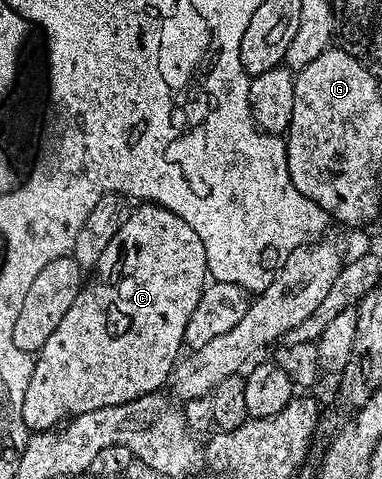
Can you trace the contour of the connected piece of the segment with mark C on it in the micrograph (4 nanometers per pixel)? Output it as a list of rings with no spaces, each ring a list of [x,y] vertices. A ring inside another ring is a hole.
[[[146,201],[140,203],[140,207],[132,215],[130,212],[124,218],[113,241],[109,241],[109,245],[105,245],[105,253],[101,253],[97,265],[90,272],[83,288],[79,290],[77,301],[73,301],[73,305],[69,305],[69,313],[65,313],[65,317],[61,317],[61,325],[57,325],[57,329],[53,329],[53,333],[49,333],[49,341],[45,341],[43,348],[34,356],[29,377],[29,389],[25,389],[25,401],[21,405],[21,417],[28,432],[49,431],[53,427],[66,423],[68,419],[74,419],[81,413],[89,413],[93,409],[105,409],[109,405],[128,403],[143,395],[154,395],[162,388],[159,387],[162,383],[164,386],[170,380],[175,364],[185,347],[183,341],[185,325],[189,325],[189,316],[192,315],[193,308],[197,306],[197,301],[201,301],[201,293],[209,282],[205,245],[201,245],[201,237],[197,237],[197,233],[193,233],[193,228],[185,225],[185,221],[181,221],[181,217],[177,217],[169,209],[156,203]]]

